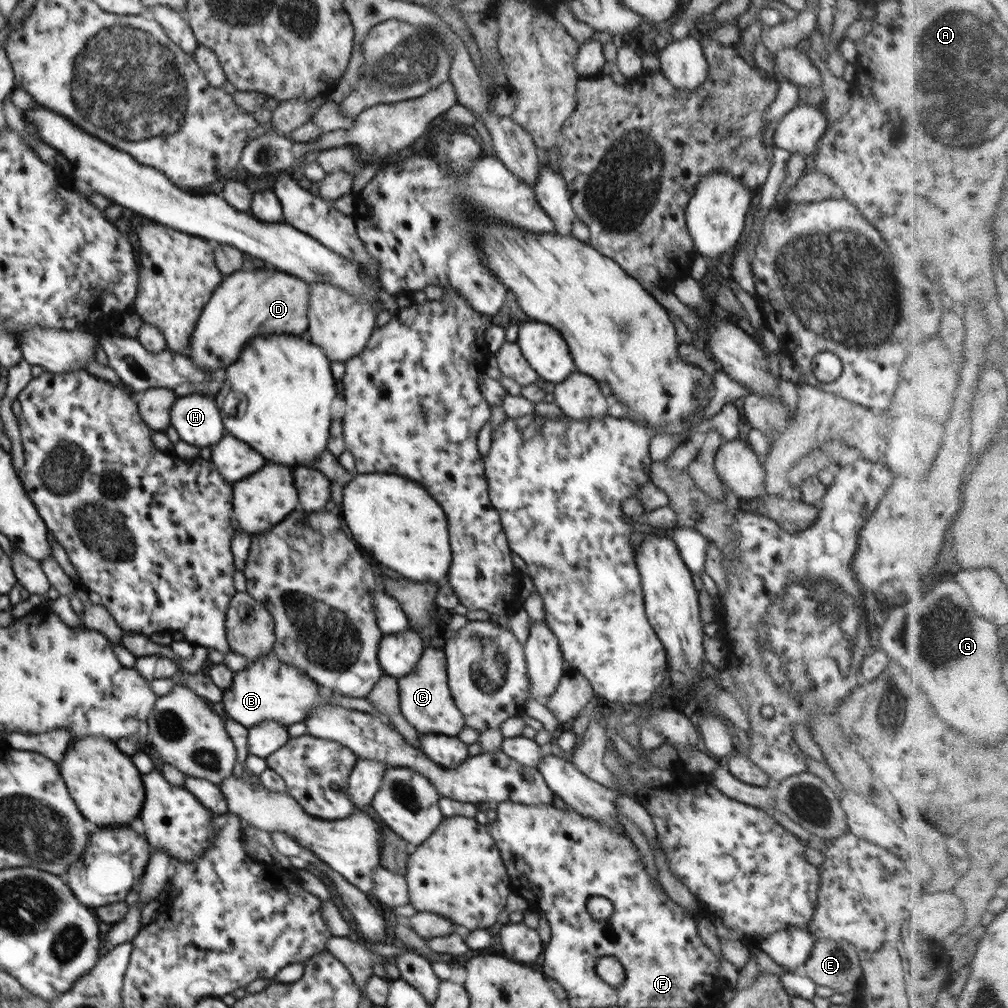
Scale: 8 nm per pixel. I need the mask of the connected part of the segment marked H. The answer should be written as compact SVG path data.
M192 393L177 397L170 411L171 425L176 428L180 440L210 448L225 434L225 428L215 399Z

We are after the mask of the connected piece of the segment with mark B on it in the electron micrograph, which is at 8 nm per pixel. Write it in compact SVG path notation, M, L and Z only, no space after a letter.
M270 652L235 673L232 686L223 691L219 710L246 728L260 722L278 722L280 726L289 727L306 721L312 707L330 705L330 702L331 700L321 693L319 684L306 672L281 661Z

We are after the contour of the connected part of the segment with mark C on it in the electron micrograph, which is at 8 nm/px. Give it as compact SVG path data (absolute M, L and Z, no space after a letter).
M426 647L415 669L397 679L399 684L400 712L420 736L436 734L458 737L466 726L462 712L458 710L448 684L447 660L444 650Z

